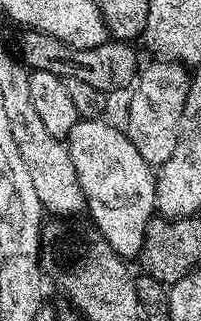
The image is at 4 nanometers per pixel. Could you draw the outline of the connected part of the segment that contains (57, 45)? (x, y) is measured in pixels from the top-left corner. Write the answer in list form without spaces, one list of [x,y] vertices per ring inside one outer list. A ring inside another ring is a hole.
[[[25,31],[22,34],[19,57],[29,66],[30,70],[51,71],[51,75],[62,79],[79,77],[83,74],[85,81],[91,83],[91,87],[106,91],[112,91],[116,85],[132,86],[138,76],[137,53],[133,50],[134,46],[132,44],[124,41],[110,39],[104,45],[81,52],[72,49],[69,45],[64,45],[62,41],[54,37],[43,35],[42,33]]]

